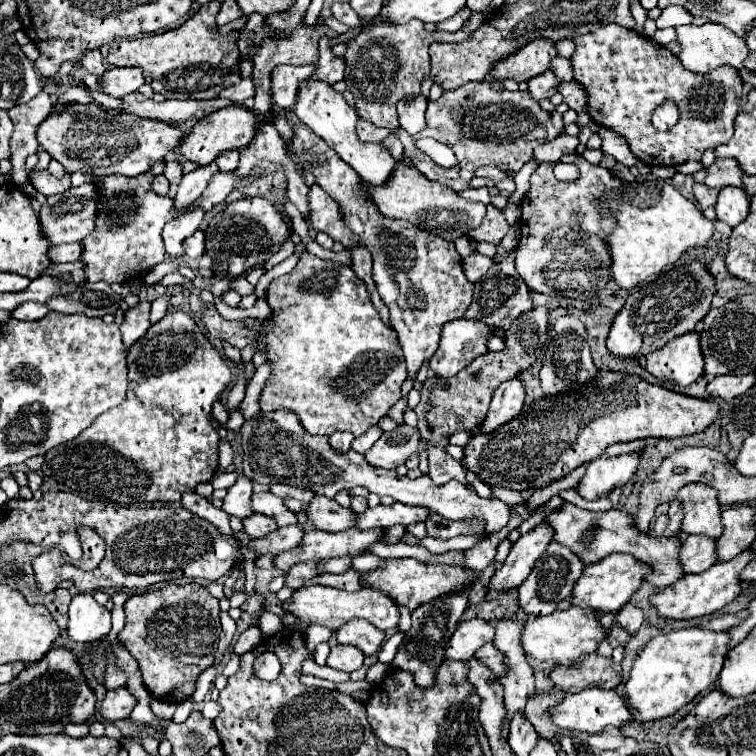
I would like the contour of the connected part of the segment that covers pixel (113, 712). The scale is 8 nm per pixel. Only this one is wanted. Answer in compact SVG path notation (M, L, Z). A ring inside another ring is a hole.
M117 688L117 690L109 690L101 702L101 716L107 722L115 722L115 720L123 720L129 718L131 710L135 706L135 698L129 694L127 688Z

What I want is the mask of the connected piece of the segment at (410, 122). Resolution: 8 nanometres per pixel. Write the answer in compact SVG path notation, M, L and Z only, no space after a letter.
M417 96L415 100L399 102L399 108L397 108L399 126L409 134L421 132L425 128L425 110L427 110L427 100L423 96Z

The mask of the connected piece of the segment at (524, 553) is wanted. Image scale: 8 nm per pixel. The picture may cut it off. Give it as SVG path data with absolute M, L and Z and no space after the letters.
M535 526L527 534L523 534L511 548L507 560L489 580L487 592L507 592L517 588L531 572L535 560L545 552L551 542L551 528Z

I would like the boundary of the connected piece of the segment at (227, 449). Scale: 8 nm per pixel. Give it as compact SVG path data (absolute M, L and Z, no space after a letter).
M221 440L219 442L219 466L227 468L233 464L233 448L229 444L229 440Z

